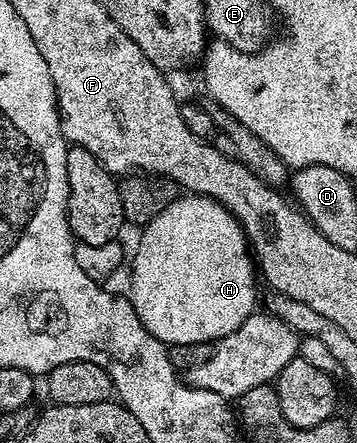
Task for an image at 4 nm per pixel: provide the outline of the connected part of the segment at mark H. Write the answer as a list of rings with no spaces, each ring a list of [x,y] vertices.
[[[184,193],[181,196],[181,199],[176,199],[173,203],[165,202],[163,209],[149,223],[143,224],[141,231],[144,232],[140,235],[136,256],[133,259],[131,256],[130,259],[130,267],[132,263],[132,292],[130,292],[132,308],[138,313],[142,325],[146,325],[146,329],[150,329],[150,333],[154,333],[154,337],[158,337],[160,343],[171,345],[173,348],[175,348],[174,346],[188,347],[191,343],[209,342],[208,344],[211,344],[213,341],[219,341],[222,337],[234,333],[234,329],[238,329],[238,325],[242,325],[242,321],[246,321],[246,317],[254,314],[255,307],[252,306],[256,303],[256,279],[258,283],[258,271],[254,266],[253,256],[250,254],[248,237],[240,228],[240,222],[217,199],[211,199],[208,195]]]

